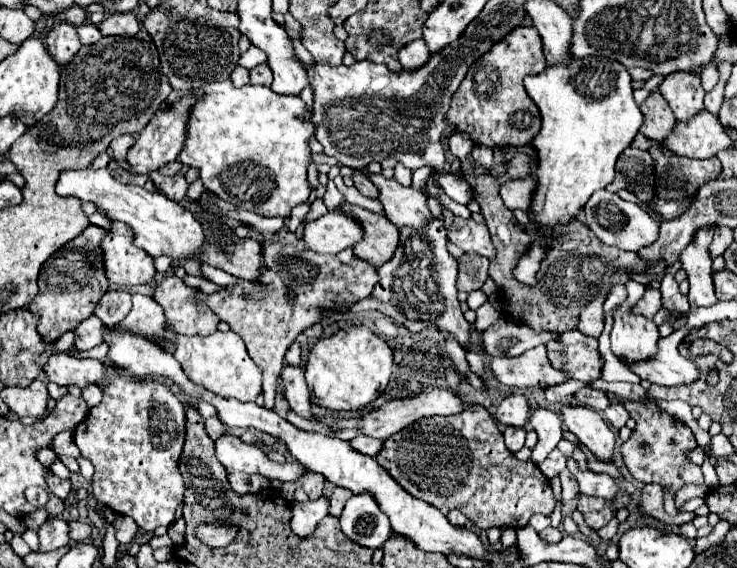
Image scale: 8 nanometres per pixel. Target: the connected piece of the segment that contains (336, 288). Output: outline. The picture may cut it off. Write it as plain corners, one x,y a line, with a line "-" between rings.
265,239
261,245
265,269
259,281
265,283
265,297
261,301
251,301
249,295
243,295
243,289
239,285
229,285
219,293
209,295
209,307
221,321
229,323
231,331
235,331
245,341
249,357
263,371
265,407
273,409
277,379
281,375
281,369
285,367
283,357
291,343
303,329
321,319
321,309
351,305
369,297
373,285
377,283
377,269
361,259
345,265
335,255
321,255
305,247
283,245
279,241

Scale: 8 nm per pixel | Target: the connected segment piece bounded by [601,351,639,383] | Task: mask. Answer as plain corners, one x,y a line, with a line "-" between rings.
609,351
609,357
603,361
601,367
601,379
605,381
627,381
627,383
639,383
639,375
635,375
629,367
625,367
613,353

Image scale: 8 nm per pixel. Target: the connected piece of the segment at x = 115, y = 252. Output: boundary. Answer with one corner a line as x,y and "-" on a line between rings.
113,221
109,235
101,243
101,249
105,253
109,283
119,287
133,287
153,281
157,273
155,263
149,253
133,245
133,233
129,233
129,227
125,223

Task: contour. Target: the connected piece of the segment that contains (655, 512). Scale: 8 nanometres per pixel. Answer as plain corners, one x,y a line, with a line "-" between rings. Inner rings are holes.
645,485
643,491
641,491
641,503
639,503
639,509
641,513
645,515
651,515
667,525
683,525
683,523
689,523
693,521
695,513
677,513
677,515
669,515
663,507
663,489
661,485

